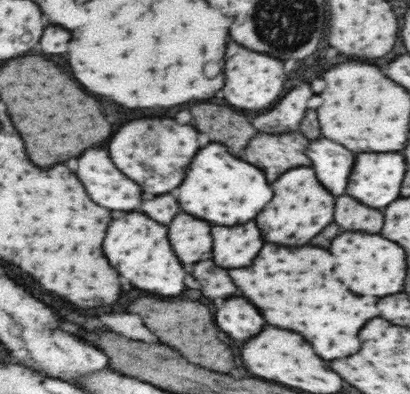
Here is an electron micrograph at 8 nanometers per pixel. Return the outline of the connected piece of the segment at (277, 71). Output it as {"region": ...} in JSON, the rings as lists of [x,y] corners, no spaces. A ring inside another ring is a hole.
{"region":[[[235,42],[227,46],[227,86],[223,86],[223,98],[227,104],[243,110],[263,110],[275,106],[285,94],[285,74],[283,64],[271,56],[251,52]]]}

